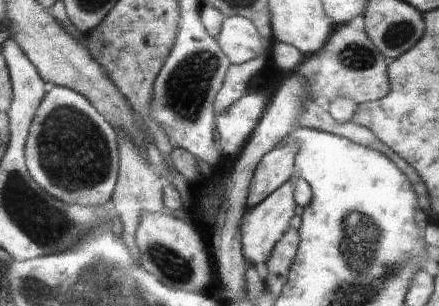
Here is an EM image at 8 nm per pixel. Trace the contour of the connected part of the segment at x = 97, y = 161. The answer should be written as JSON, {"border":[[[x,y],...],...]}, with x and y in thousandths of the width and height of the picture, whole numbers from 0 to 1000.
{"border":[[[146,281],[109,294],[84,350],[57,467],[68,578],[137,657],[232,680],[255,647],[269,572],[267,435],[251,405],[187,307]]]}

